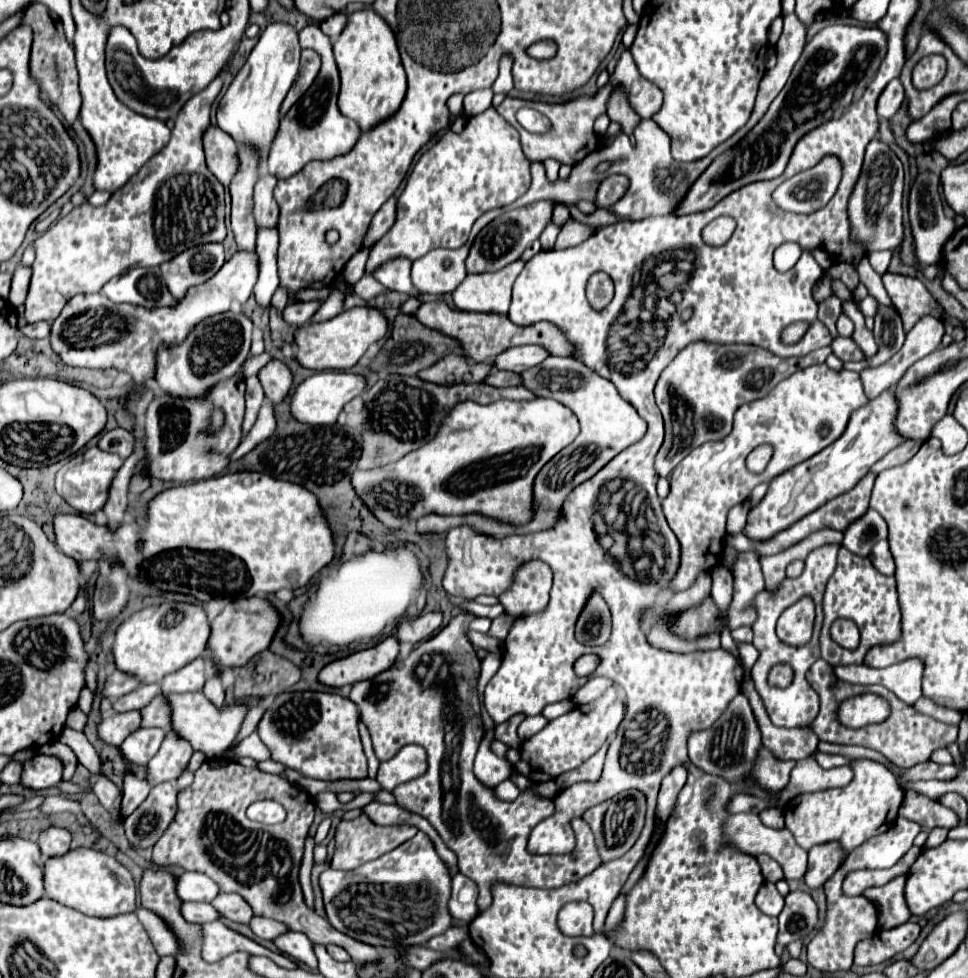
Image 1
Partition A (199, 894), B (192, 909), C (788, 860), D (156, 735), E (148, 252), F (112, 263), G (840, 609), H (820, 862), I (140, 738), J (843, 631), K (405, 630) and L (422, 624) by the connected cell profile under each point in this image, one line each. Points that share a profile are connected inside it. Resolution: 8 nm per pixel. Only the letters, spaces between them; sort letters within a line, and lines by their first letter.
A
B
C
D I
E F
G
H
J
K L

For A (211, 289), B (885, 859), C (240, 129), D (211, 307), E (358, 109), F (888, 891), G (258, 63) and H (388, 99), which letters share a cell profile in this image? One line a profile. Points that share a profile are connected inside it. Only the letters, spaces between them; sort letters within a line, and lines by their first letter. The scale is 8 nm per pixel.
A D
B
C G
E H
F

